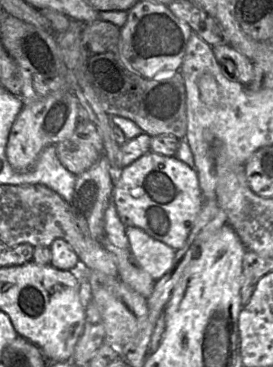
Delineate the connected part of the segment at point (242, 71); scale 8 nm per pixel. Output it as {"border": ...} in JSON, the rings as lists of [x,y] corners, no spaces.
{"border":[[[229,45],[212,46],[222,73],[229,79],[249,85],[253,79],[253,62]]]}

